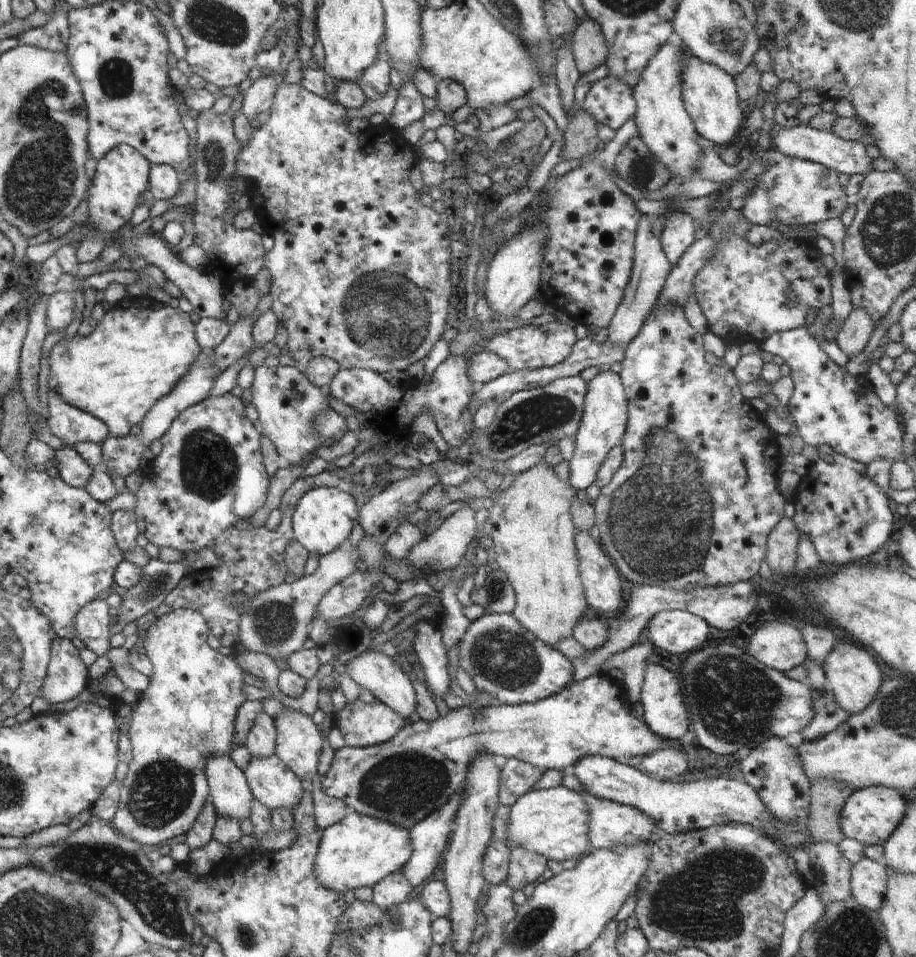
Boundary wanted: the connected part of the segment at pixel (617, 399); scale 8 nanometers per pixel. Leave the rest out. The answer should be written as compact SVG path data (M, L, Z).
M611 369L600 371L589 380L582 407L582 418L575 434L575 449L569 461L569 485L576 491L592 486L611 448L620 447L627 423L628 399L620 375Z

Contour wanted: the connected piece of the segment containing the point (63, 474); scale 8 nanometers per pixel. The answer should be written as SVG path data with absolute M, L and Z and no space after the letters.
M66 446L55 451L54 464L58 474L68 486L83 488L88 486L95 468L82 460L82 456L74 448Z

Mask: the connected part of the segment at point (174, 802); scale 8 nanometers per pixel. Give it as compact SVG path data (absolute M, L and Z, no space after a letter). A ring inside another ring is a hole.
M174 610L158 618L144 638L144 650L154 666L154 676L140 704L135 705L130 728L124 733L132 743L132 760L122 780L120 802L110 824L119 834L136 840L141 846L156 846L176 836L187 835L202 814L210 796L206 780L206 760L214 754L230 756L234 743L234 722L240 706L246 702L242 688L244 670L232 657L212 649L206 641L210 629L195 610Z

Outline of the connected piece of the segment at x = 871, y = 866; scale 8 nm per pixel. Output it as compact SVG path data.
M864 856L853 864L851 870L851 896L863 907L878 913L887 889L886 879L887 870L883 861Z

